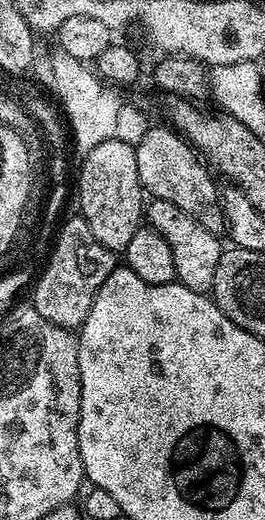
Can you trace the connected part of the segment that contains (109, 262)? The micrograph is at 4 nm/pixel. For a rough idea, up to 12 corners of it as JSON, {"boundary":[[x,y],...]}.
{"boundary":[[73,216],[55,231],[30,304],[76,332],[113,251]]}

